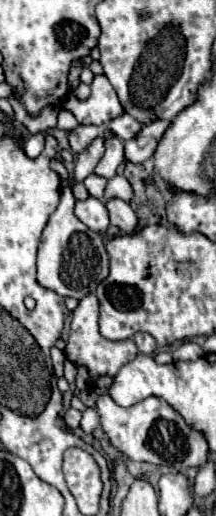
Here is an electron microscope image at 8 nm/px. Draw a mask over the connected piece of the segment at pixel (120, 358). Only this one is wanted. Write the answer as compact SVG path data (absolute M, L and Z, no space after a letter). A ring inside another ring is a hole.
M87 295L79 301L79 307L73 311L73 321L71 321L71 335L67 339L67 347L65 347L65 357L77 365L77 367L85 367L89 373L89 381L95 383L101 375L113 375L117 373L127 361L135 359L137 349L135 343L131 339L121 341L109 341L99 333L97 327L97 319L99 319L99 303L95 295Z

